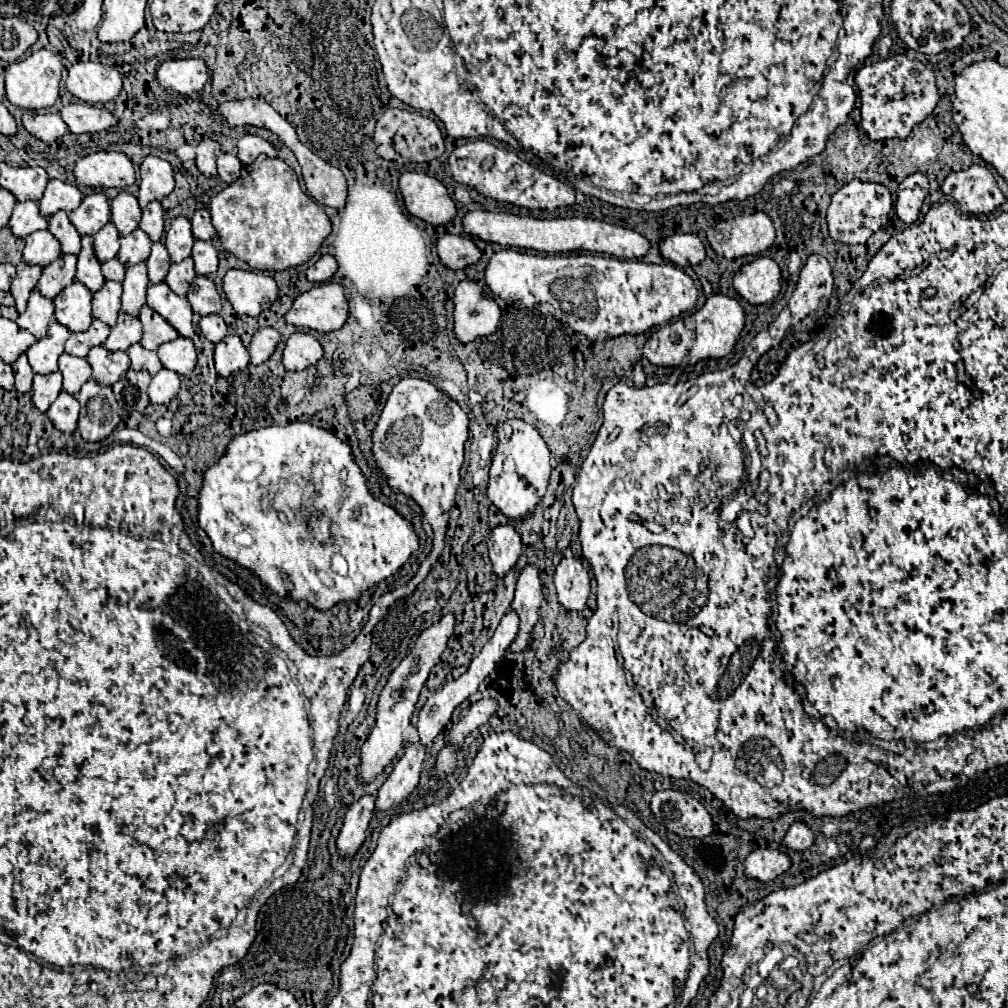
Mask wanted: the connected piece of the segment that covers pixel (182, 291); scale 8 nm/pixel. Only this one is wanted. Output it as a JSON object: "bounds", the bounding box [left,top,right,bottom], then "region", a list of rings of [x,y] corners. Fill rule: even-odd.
{"bounds":[165,258,197,296],"region":[[[185,258],[185,260],[179,262],[179,264],[171,264],[165,282],[167,282],[167,286],[169,286],[175,294],[185,296],[195,276],[197,276],[197,274],[195,274],[195,268],[193,268],[193,258]]]}

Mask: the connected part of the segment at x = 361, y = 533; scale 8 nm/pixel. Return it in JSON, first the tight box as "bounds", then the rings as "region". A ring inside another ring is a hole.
{"bounds":[199,422,419,610],"region":[[[309,422],[267,426],[233,436],[225,454],[203,474],[199,526],[211,538],[215,552],[247,568],[271,594],[281,598],[291,596],[295,602],[305,600],[317,610],[357,602],[365,590],[395,576],[419,548],[413,524],[393,506],[379,502],[371,494],[351,446],[333,432]],[[237,534],[247,534],[247,544],[241,544]]]}

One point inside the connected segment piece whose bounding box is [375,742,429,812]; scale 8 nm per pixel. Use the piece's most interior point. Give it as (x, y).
(405, 774)

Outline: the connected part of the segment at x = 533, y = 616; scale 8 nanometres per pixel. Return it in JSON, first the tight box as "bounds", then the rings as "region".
{"bounds":[507,566,543,652],"region":[[[527,566],[517,580],[515,598],[511,602],[511,610],[519,616],[519,634],[515,642],[507,648],[507,652],[523,652],[529,648],[533,640],[533,628],[539,620],[539,608],[543,602],[543,590],[539,580],[539,570],[535,566]]]}

